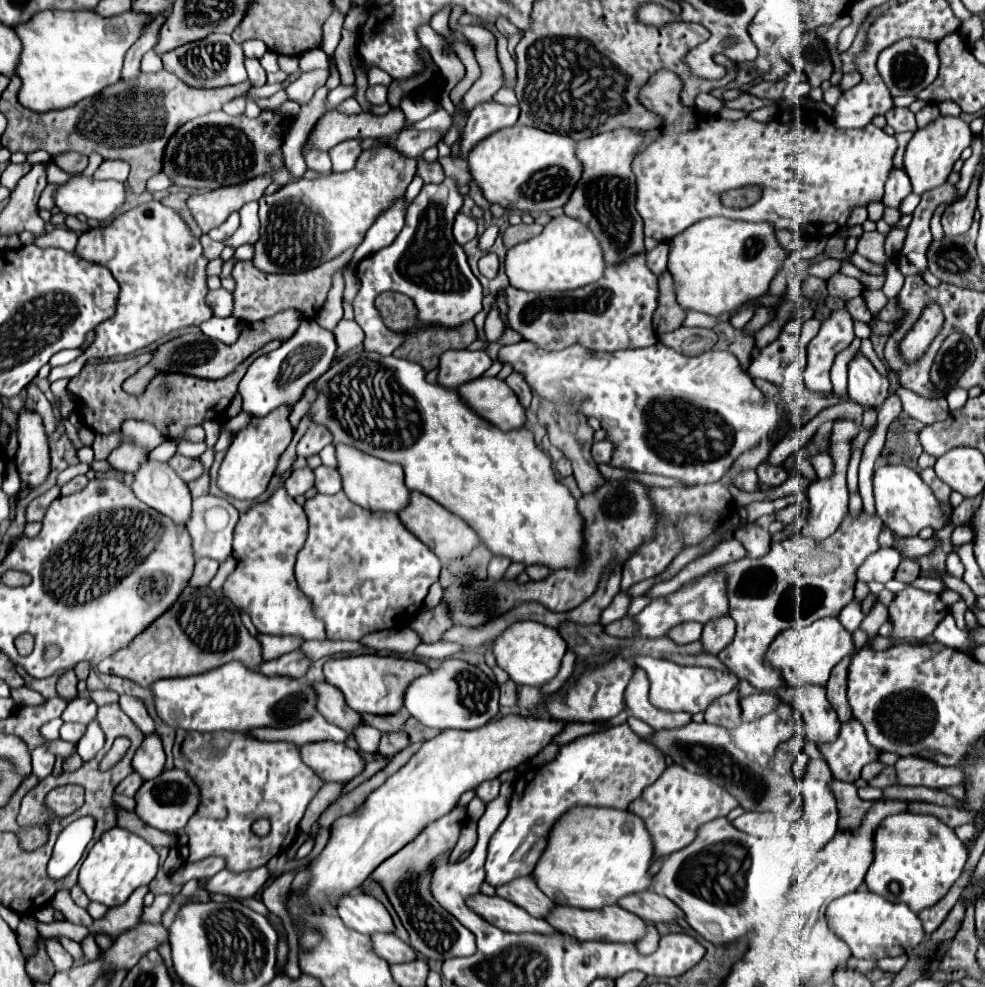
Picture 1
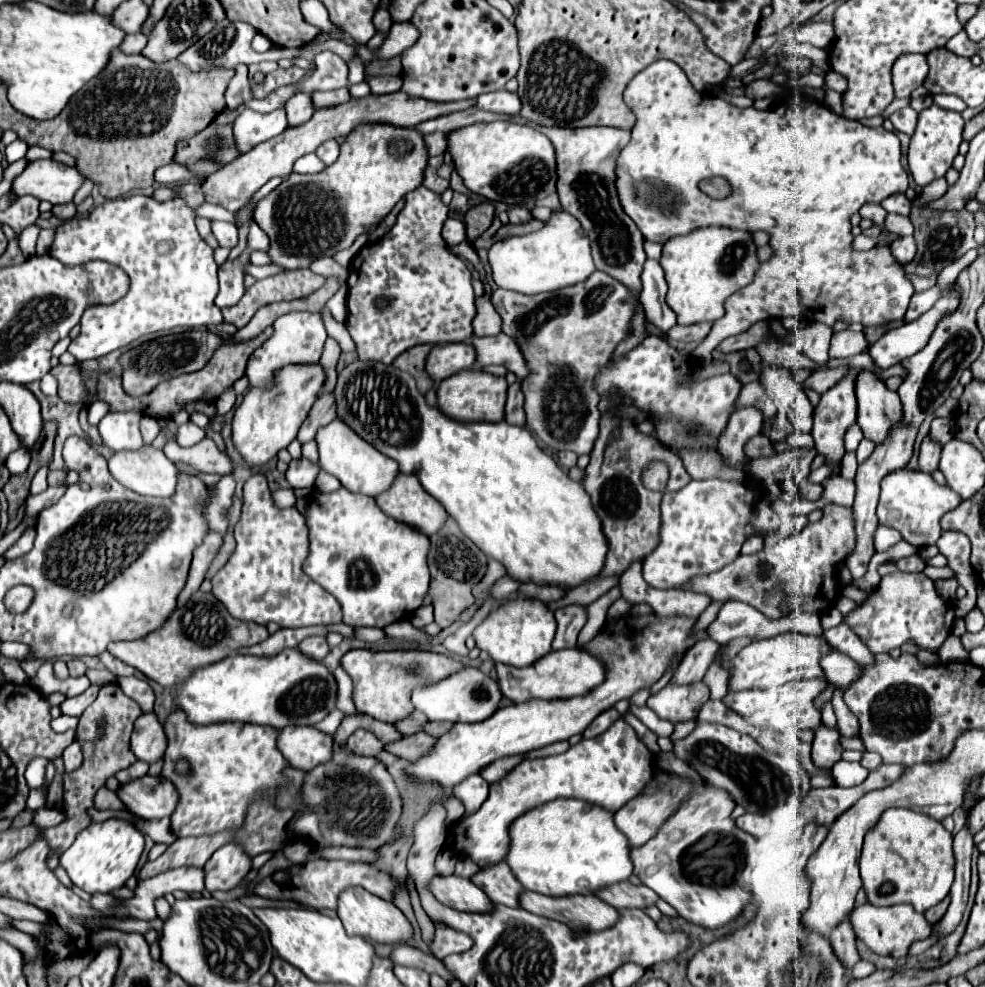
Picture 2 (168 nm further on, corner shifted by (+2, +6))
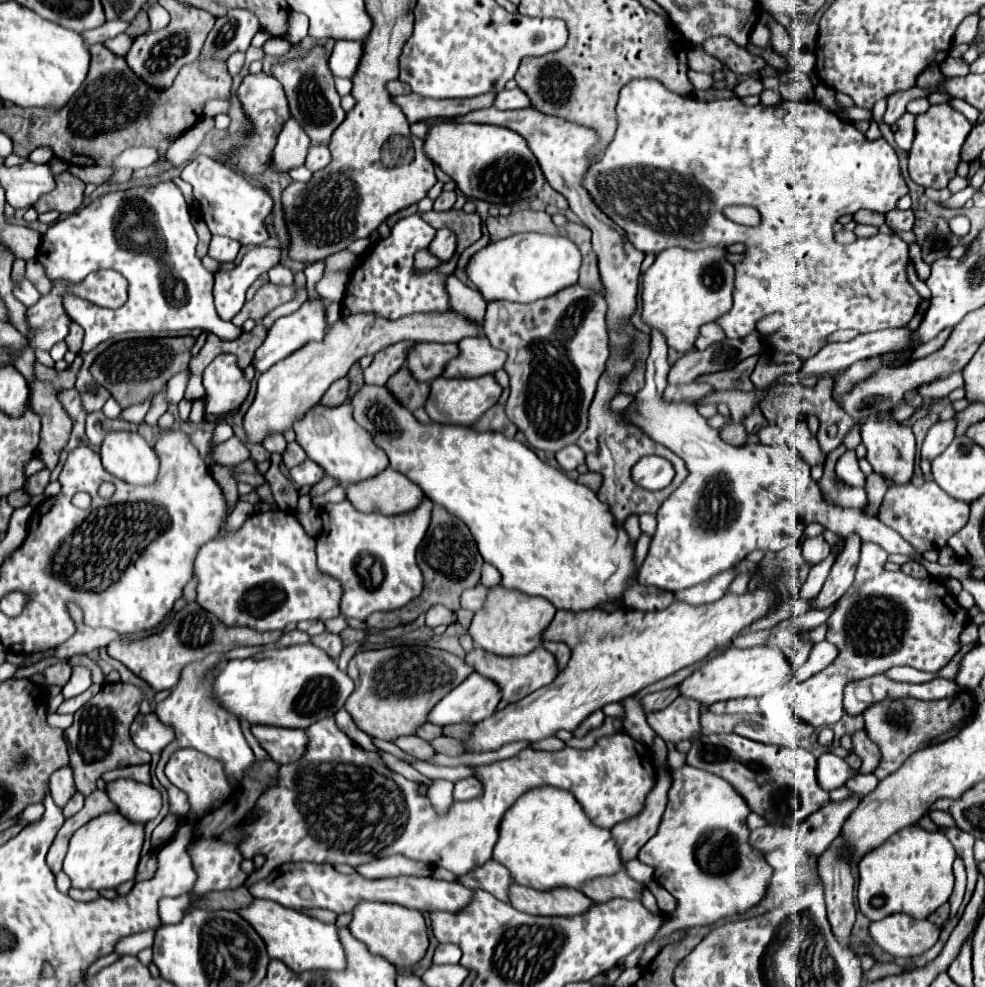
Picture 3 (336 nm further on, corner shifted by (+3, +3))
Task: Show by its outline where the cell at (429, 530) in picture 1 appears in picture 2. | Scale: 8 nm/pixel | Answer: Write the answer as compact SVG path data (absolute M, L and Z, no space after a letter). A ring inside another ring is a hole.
M398 474L394 488L376 496L376 502L396 522L408 524L426 536L436 534L448 520L448 512L420 486L416 476Z

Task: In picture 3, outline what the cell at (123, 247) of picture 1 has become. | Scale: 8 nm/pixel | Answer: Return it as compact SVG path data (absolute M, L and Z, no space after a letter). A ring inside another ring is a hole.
M161 181L153 187L133 187L127 191L113 191L97 197L87 207L71 213L69 217L53 223L49 231L43 235L41 245L37 249L37 261L45 267L45 275L49 281L67 279L71 283L81 283L89 273L99 269L113 269L121 273L129 283L129 299L119 309L103 309L97 305L89 305L89 301L63 295L63 309L71 317L71 321L79 323L85 331L83 351L91 351L99 343L127 333L127 331L185 331L185 329L209 329L219 339L231 341L237 339L243 329L235 327L231 321L221 321L215 305L213 305L213 273L201 265L201 259L195 255L197 233L191 225L189 207L183 199L179 187L171 181Z

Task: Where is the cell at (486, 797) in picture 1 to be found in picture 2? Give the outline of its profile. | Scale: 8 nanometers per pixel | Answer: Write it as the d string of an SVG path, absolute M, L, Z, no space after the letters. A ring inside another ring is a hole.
M480 774L468 776L466 780L462 780L462 784L454 788L454 796L462 800L462 804L466 806L466 814L462 816L464 820L466 816L472 816L474 812L478 812L478 808L484 804L488 796L488 782Z

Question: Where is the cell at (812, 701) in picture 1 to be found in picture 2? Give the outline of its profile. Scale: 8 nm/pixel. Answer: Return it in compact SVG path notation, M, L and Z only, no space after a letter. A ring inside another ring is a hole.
M820 722L814 730L812 740L812 760L822 768L832 768L834 762L842 756L842 744L840 744L840 732L832 726L826 726Z

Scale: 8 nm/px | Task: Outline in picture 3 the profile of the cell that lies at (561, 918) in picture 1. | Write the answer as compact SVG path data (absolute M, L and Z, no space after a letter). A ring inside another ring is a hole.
M513 883L509 887L509 903L523 913L529 915L579 915L585 913L593 901L585 897L579 889L557 887L553 891L537 891L533 887L525 887Z

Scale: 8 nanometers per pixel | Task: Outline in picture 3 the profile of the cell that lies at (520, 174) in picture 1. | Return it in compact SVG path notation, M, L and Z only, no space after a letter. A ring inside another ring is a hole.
M435 123L427 129L423 149L427 159L439 165L467 197L487 203L513 205L519 199L535 197L545 183L541 167L527 149L525 139L499 125Z

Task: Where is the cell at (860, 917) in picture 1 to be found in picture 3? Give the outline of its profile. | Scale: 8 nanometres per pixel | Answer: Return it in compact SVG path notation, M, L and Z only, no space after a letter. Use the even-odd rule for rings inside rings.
M889 915L889 919L881 919L877 923L871 923L869 933L879 947L883 947L893 957L903 957L903 959L925 953L939 939L939 927L935 923L931 923L927 919L925 921L915 921L915 919L909 919L909 915Z

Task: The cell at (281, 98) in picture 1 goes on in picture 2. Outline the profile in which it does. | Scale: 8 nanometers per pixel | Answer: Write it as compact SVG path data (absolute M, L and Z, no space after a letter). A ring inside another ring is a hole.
M240 64L236 68L236 76L230 80L224 98L226 98L226 106L230 110L238 108L240 104L244 104L248 100L254 100L252 88L250 88L250 80L248 80L248 68L244 64Z

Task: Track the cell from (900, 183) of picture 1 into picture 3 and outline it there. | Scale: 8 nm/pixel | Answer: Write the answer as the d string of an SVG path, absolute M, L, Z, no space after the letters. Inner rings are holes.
M893 209L885 215L885 223L891 227L891 231L909 231L913 227L913 211L899 211L899 209Z

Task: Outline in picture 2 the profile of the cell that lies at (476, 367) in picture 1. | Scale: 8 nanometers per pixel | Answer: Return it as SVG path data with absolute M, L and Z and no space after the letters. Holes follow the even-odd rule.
M452 342L444 346L434 346L426 360L426 370L430 378L438 384L444 378L468 370L476 364L476 350L468 342Z

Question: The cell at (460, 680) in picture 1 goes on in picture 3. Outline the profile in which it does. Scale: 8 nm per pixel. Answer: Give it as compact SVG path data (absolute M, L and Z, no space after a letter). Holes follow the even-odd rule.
M471 673L459 687L445 695L429 713L435 725L451 723L479 723L493 715L501 701L501 689L479 673Z

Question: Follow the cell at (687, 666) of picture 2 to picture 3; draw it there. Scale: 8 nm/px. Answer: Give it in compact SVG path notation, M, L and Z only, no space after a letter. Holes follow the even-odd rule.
M663 689L663 691L657 691L657 693L651 693L651 695L645 695L641 699L641 707L645 713L653 713L653 711L661 711L665 709L673 699L679 697L679 691L677 689Z

